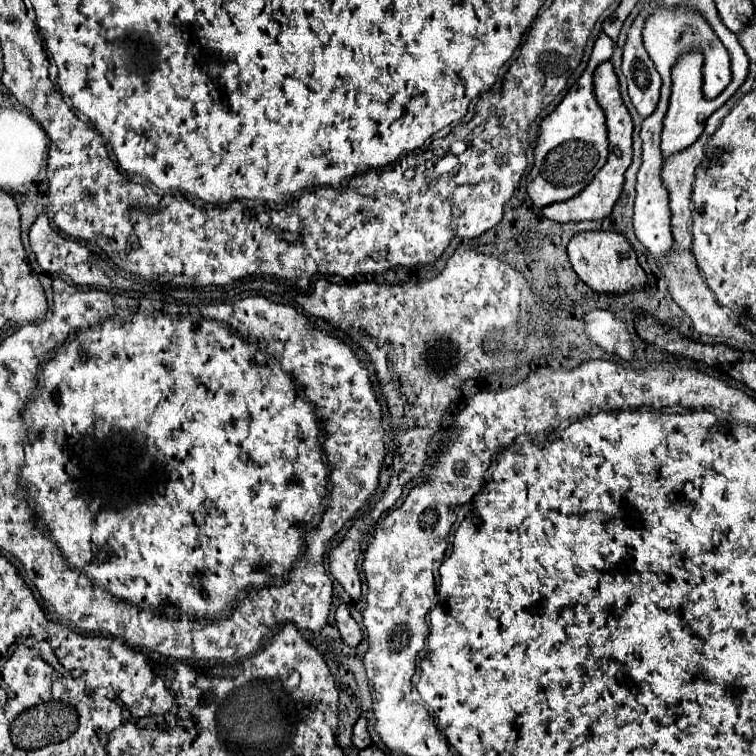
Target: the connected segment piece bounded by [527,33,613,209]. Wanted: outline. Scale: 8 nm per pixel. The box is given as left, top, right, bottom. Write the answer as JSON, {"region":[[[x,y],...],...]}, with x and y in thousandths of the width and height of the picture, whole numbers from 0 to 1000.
{"region":[[[795,44],[784,60],[784,70],[779,83],[761,110],[747,126],[747,131],[737,139],[731,149],[726,149],[716,165],[708,192],[708,216],[697,231],[697,255],[710,274],[724,274],[729,269],[750,266],[769,255],[787,234],[787,229],[800,218],[806,208],[806,187],[798,144],[787,134],[784,123],[784,94],[798,81],[808,78],[811,54]]]}

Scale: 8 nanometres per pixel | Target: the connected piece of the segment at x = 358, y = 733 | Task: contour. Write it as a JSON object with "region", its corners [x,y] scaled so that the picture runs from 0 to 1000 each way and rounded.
{"region":[[[475,948],[470,962],[467,962],[467,985],[472,991],[483,991],[485,985],[491,985],[491,975],[485,967],[485,951],[483,948]]]}

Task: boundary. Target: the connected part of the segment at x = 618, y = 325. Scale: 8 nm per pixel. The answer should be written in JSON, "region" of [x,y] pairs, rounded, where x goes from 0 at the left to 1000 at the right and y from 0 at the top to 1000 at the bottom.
{"region":[[[779,411],[771,417],[774,427],[774,443],[782,448],[782,454],[792,456],[800,467],[813,467],[827,478],[835,478],[837,472],[837,454],[827,435],[827,427],[811,419],[806,411]]]}

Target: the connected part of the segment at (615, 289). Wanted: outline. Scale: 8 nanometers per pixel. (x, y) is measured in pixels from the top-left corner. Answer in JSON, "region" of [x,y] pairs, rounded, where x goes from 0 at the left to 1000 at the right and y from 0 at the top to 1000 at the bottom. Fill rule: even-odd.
{"region":[[[769,306],[750,324],[753,345],[758,358],[774,372],[784,385],[795,388],[824,388],[840,380],[851,380],[856,372],[853,358],[843,348],[840,329],[816,306]]]}

